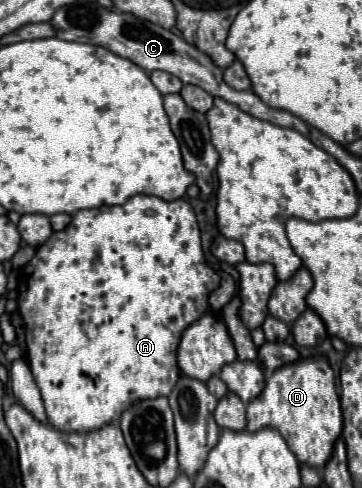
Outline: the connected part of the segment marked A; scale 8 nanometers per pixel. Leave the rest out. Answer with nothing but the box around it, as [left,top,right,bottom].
[17,194,221,432]

